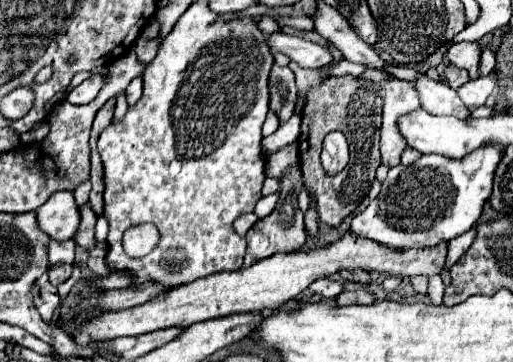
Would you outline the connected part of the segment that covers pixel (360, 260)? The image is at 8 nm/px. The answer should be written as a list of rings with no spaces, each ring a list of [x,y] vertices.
[[[346,231],[338,241],[310,251],[298,253],[278,253],[268,257],[266,261],[258,261],[248,269],[238,269],[234,273],[214,273],[210,277],[202,277],[190,285],[180,285],[166,293],[164,297],[152,299],[144,305],[122,309],[122,311],[106,311],[82,325],[82,329],[72,331],[72,339],[78,345],[87,346],[90,341],[116,339],[124,335],[142,335],[164,327],[188,327],[198,321],[206,321],[212,317],[224,317],[232,313],[250,313],[250,311],[274,311],[282,303],[298,297],[312,281],[330,277],[344,269],[364,269],[378,271],[384,275],[400,275],[400,277],[416,277],[416,275],[436,275],[444,267],[448,251],[448,241],[442,245],[434,245],[430,249],[386,249],[376,241],[366,241],[364,237],[354,237],[354,233]]]

